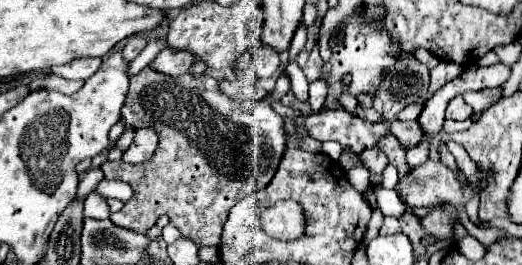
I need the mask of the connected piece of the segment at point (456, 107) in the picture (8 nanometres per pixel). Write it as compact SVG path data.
M456 96L450 100L448 108L446 108L446 118L452 118L452 120L466 120L472 116L472 108L464 102L462 96Z

